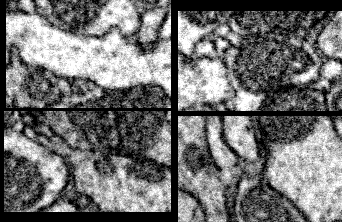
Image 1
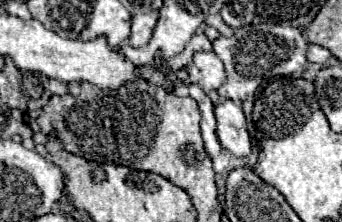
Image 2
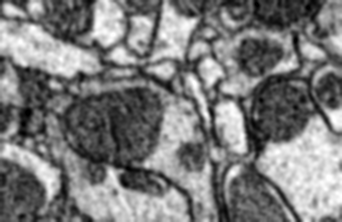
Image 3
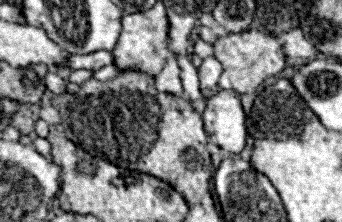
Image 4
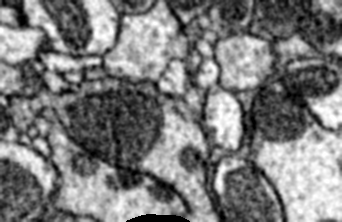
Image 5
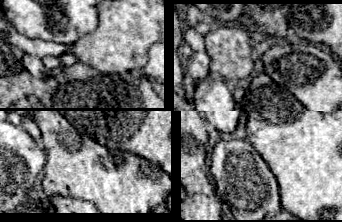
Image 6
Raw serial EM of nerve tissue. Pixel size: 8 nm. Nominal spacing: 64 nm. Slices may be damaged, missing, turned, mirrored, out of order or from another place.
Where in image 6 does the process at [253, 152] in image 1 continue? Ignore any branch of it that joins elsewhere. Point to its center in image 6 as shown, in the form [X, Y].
[215, 105]

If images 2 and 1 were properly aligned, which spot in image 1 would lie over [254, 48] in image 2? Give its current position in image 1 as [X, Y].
[261, 59]

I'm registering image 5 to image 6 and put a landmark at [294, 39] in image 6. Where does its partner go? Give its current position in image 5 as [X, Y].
[303, 49]

